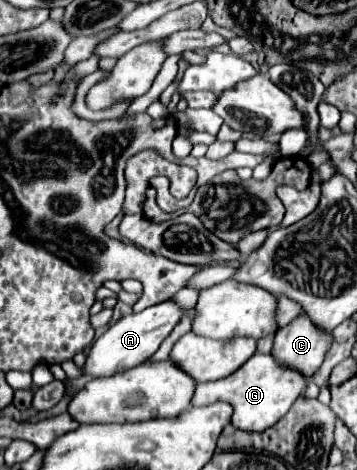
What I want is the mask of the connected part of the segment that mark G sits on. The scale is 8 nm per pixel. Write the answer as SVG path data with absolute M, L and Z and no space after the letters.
M253 354L231 376L215 380L215 382L197 384L197 392L193 394L191 406L209 406L213 402L227 402L233 406L231 424L235 428L247 430L247 432L261 432L261 430L277 424L277 420L281 420L281 416L285 416L289 412L291 404L305 390L305 384L307 382L299 372L277 364L271 358L271 354Z

